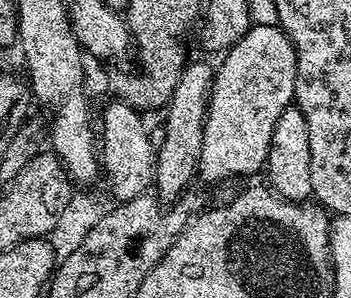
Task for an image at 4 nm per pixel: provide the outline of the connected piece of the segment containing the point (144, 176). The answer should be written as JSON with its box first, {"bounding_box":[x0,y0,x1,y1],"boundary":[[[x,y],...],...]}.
{"bounding_box":[98,98,156,201],"boundary":[[[113,98],[98,116],[98,155],[103,179],[108,179],[113,201],[129,200],[145,195],[153,187],[156,151],[154,140],[148,137],[141,109],[133,108],[125,100]]]}

